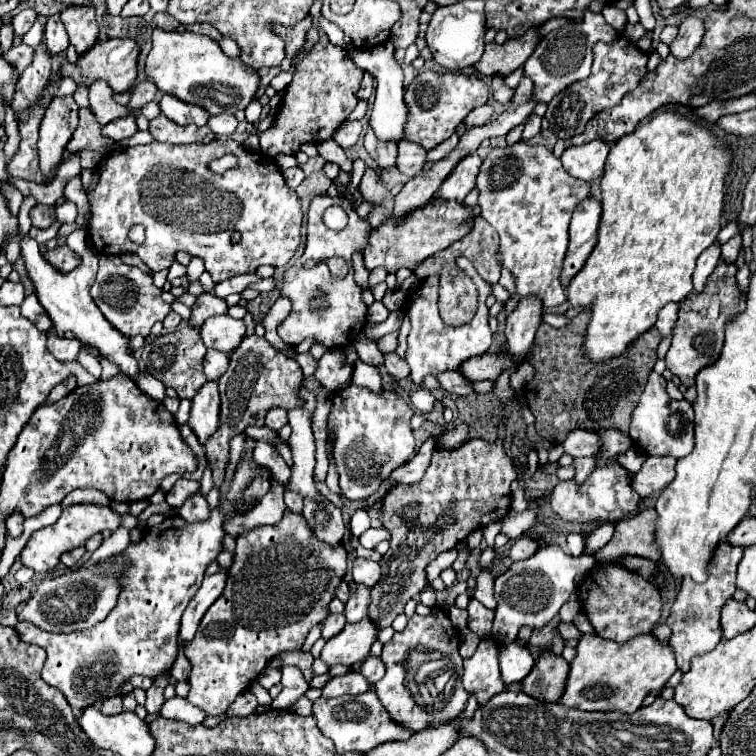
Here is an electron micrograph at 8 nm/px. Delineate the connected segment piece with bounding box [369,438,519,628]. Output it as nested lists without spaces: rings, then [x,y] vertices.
[[[473,438],[453,450],[435,448],[423,480],[417,484],[397,484],[385,496],[381,520],[383,528],[391,532],[391,548],[381,560],[383,576],[381,582],[371,588],[373,600],[369,604],[369,616],[379,628],[391,626],[391,622],[403,614],[407,600],[415,598],[427,586],[425,568],[437,554],[455,548],[461,538],[481,528],[487,514],[491,514],[493,522],[509,512],[511,482],[517,474],[519,470],[503,452],[501,442],[489,444]]]

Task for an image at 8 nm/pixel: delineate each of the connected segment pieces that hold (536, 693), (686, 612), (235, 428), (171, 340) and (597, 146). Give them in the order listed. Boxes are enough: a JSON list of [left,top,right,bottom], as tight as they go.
[[523,652,569,702],[667,542,743,672],[205,336,303,488],[141,326,207,398],[561,140,609,182]]

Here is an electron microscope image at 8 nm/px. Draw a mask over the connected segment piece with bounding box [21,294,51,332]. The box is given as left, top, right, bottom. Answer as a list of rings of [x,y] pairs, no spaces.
[[[35,294],[27,296],[25,302],[21,304],[21,316],[25,316],[27,320],[31,320],[41,332],[49,332],[49,328],[51,328],[49,316],[45,314],[45,310],[41,310],[41,304],[37,302]]]

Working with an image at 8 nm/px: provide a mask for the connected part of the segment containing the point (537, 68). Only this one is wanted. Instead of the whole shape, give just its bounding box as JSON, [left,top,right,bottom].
[523,10,617,102]

